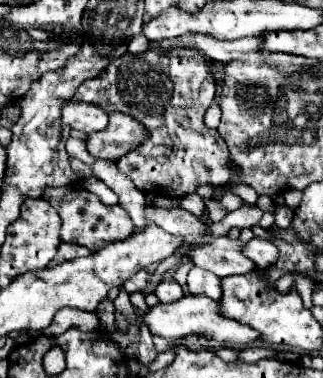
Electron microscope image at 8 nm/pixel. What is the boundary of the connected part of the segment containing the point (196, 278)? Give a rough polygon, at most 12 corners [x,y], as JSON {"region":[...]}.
{"region":[[193,267],[187,285],[193,295],[219,301],[221,279],[205,269]]}

